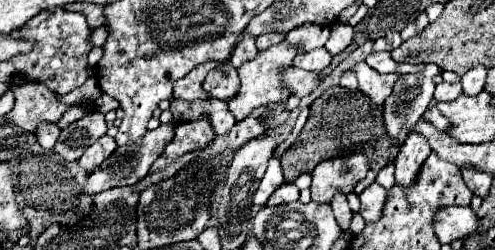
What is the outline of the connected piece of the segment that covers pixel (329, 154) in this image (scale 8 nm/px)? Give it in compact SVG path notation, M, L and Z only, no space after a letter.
M329 87L321 97L317 97L311 103L309 119L301 133L307 133L305 139L297 139L291 149L283 155L281 167L285 181L295 181L301 173L311 173L321 161L333 159L333 157L347 157L355 153L363 153L371 159L371 169L387 165L391 157L399 153L399 147L393 147L391 139L385 135L383 127L383 111L379 105L371 103L367 95L363 95L359 89L345 89L345 87Z

